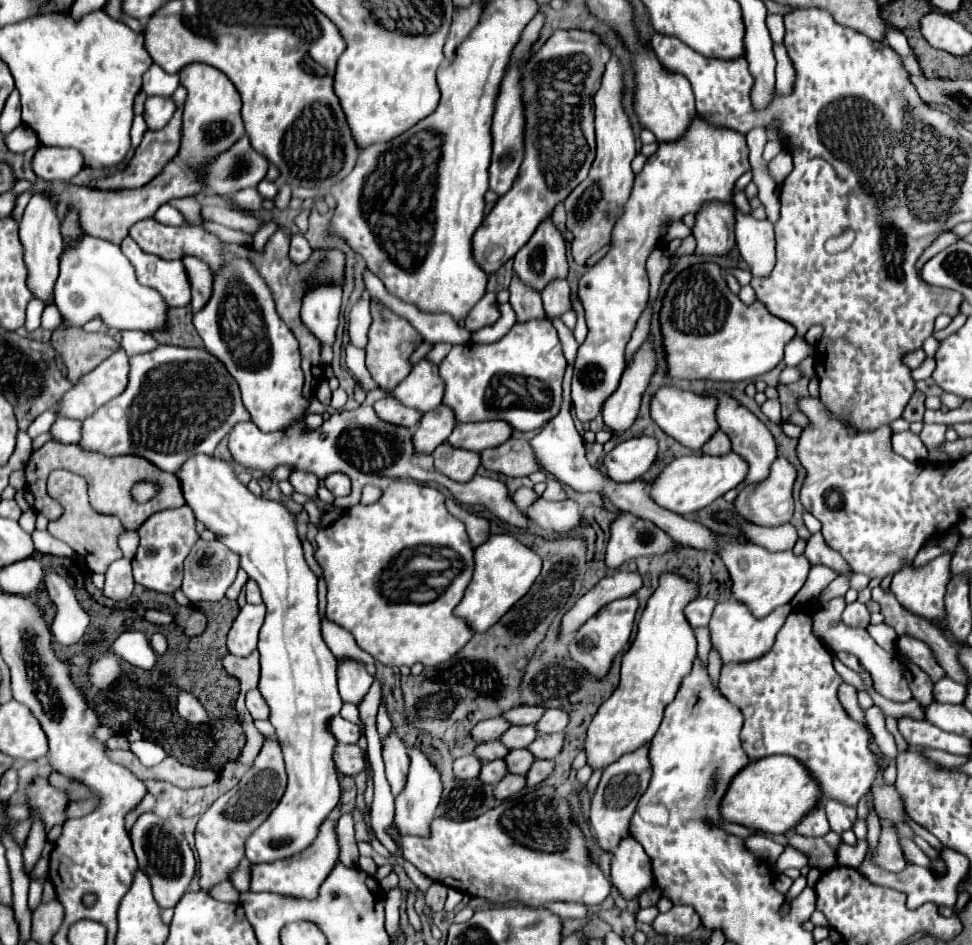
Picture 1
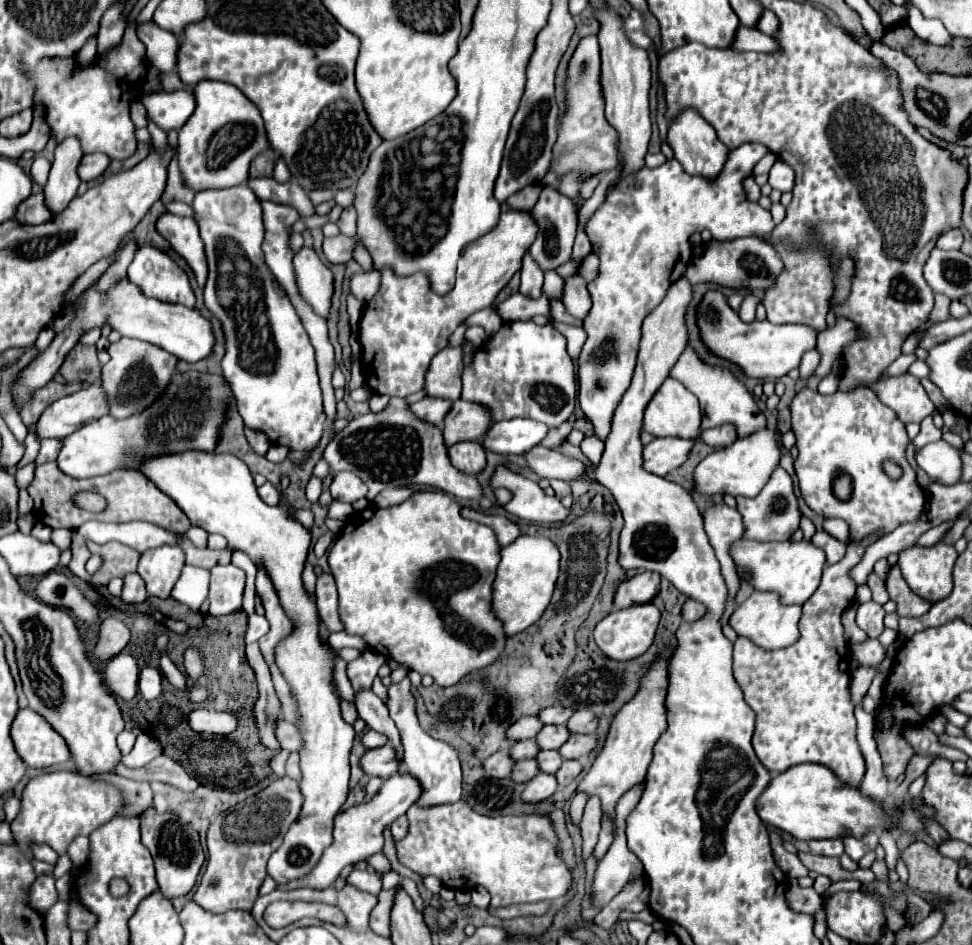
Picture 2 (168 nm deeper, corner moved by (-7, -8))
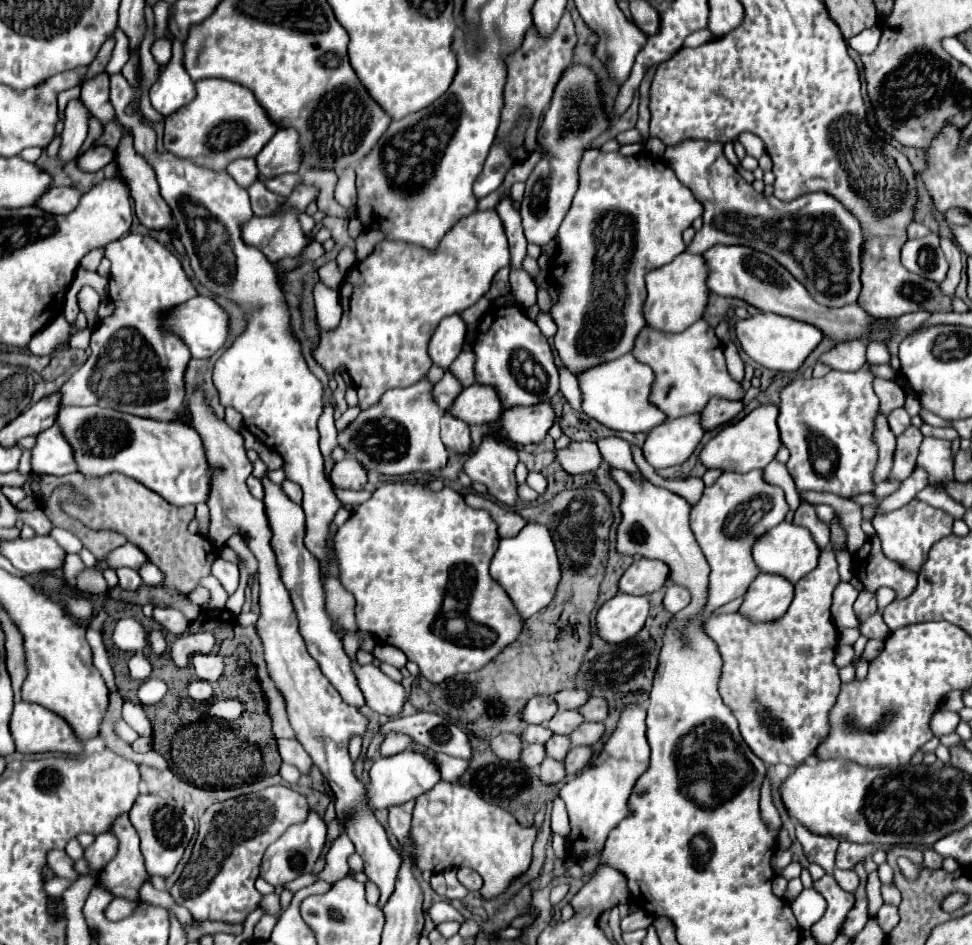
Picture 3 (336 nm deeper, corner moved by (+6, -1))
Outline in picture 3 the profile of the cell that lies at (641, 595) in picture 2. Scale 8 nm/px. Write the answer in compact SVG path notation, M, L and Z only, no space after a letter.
M640 558L620 578L620 592L642 596L660 590L668 580L668 566L660 560Z

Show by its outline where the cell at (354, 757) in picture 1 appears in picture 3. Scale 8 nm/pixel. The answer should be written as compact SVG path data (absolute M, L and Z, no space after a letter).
M390 732L384 740L384 744L380 746L380 756L394 756L398 752L404 752L406 748L410 748L414 740L410 736L404 736L400 732Z

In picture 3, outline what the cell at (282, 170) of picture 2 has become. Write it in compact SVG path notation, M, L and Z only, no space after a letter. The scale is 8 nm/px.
M280 128L266 148L256 156L262 178L300 170L300 134L294 128Z

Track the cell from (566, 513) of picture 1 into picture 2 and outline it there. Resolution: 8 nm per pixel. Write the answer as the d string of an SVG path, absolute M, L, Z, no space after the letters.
M499 467L491 479L493 487L507 487L513 491L513 499L505 505L507 513L527 521L527 523L561 523L569 517L569 509L565 509L557 497L549 497L543 489L521 475L515 475L503 467Z

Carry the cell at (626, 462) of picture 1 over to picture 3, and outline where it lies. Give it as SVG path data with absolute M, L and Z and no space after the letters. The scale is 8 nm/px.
M702 416L668 418L664 424L652 428L644 442L644 458L654 468L668 468L690 458L704 436Z

